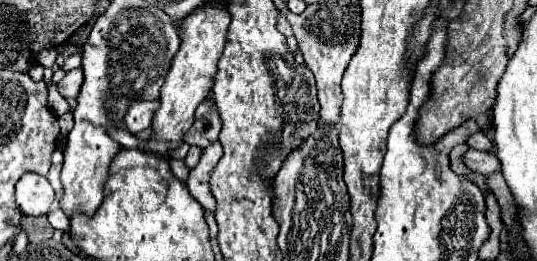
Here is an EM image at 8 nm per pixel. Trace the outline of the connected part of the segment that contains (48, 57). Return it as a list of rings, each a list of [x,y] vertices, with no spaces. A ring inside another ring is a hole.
[[[52,47],[43,49],[37,56],[37,61],[39,64],[45,68],[51,68],[56,61],[58,53]]]

